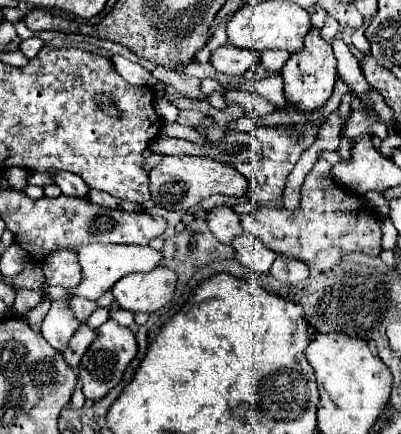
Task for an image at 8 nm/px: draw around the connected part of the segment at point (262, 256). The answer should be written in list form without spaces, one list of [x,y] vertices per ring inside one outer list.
[[[248,234],[236,236],[232,246],[240,254],[240,262],[256,274],[268,274],[272,262],[276,260],[276,254],[270,248]]]

